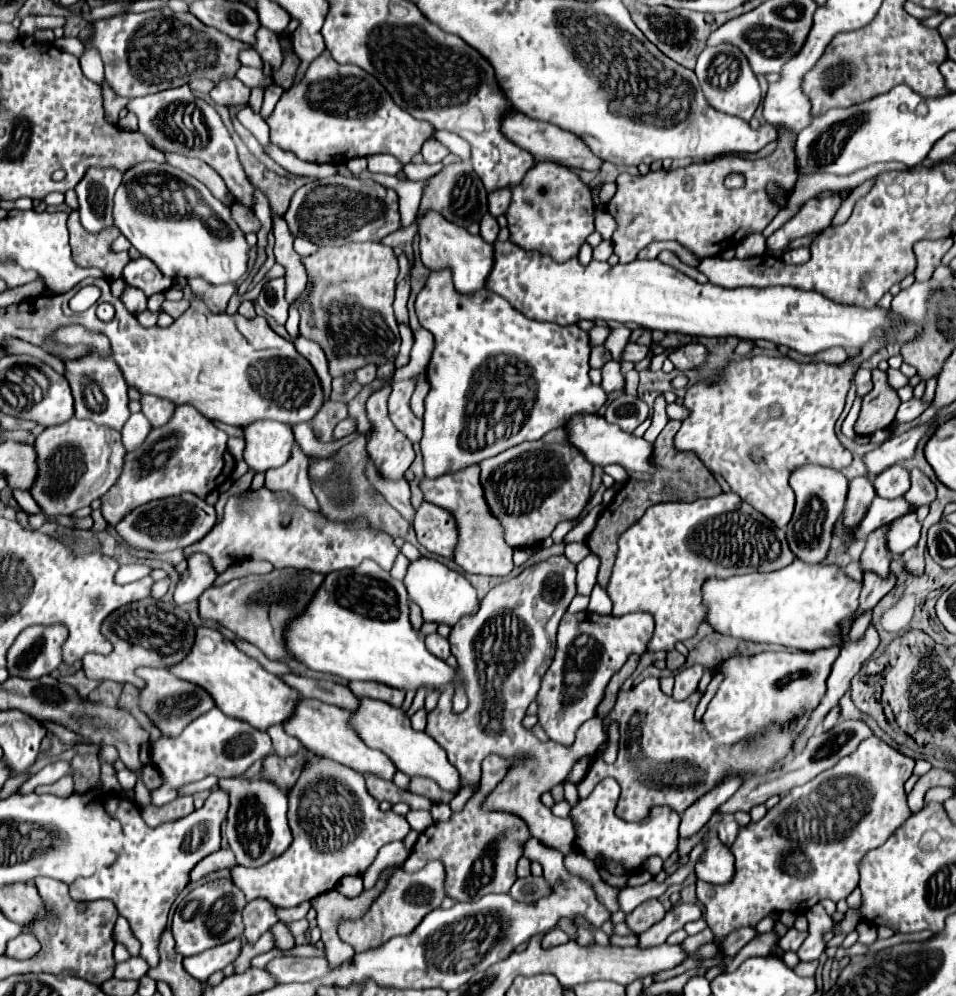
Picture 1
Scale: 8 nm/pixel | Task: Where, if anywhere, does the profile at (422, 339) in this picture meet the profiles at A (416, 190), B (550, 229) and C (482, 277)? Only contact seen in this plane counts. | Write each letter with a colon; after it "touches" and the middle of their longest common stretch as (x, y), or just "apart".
A: apart
B: apart
C: apart

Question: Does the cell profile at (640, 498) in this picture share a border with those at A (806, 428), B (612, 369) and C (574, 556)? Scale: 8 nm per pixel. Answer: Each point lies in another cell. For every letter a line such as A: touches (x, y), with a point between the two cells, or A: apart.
A: touches (690, 450)
B: apart
C: touches (587, 546)

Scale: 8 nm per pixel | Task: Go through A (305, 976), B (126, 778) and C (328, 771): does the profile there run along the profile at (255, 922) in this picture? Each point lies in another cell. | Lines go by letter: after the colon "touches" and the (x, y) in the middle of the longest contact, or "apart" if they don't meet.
A: apart
B: apart
C: touches (266, 900)

